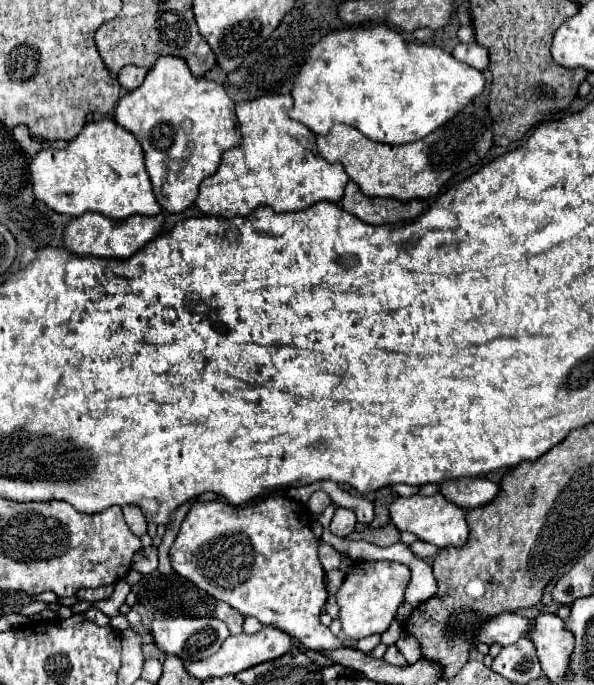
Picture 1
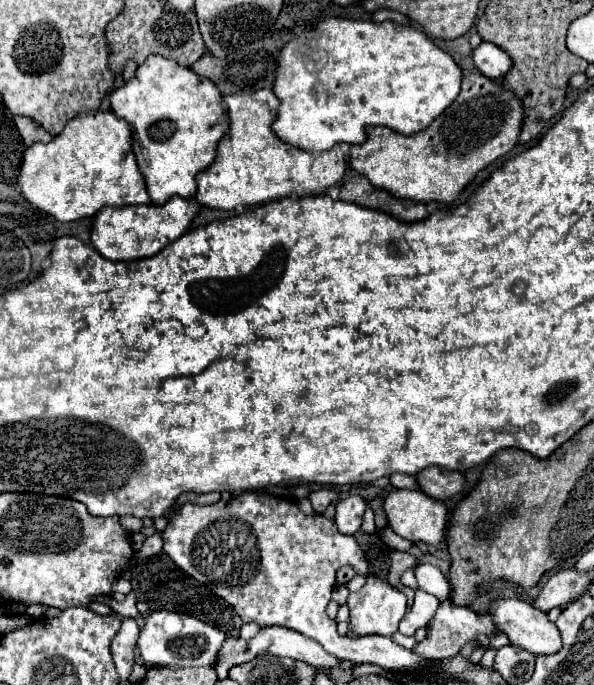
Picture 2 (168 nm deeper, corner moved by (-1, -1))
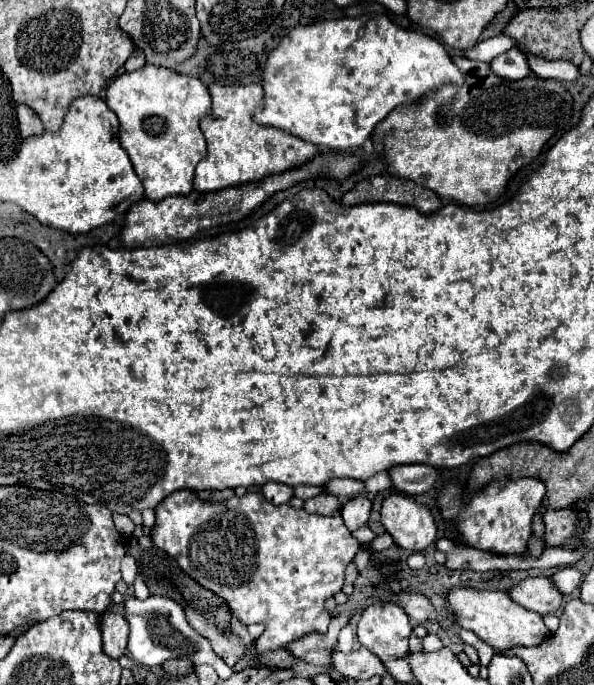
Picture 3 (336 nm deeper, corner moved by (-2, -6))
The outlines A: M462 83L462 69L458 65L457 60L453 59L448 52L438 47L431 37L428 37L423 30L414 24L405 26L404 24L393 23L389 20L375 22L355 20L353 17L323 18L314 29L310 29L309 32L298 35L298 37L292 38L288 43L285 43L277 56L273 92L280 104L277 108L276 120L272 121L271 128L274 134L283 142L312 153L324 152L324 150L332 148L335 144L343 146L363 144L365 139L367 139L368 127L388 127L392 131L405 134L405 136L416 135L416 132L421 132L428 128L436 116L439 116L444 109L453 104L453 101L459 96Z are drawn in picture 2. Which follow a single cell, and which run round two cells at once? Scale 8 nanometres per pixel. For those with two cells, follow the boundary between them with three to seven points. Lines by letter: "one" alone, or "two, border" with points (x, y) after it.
A: one

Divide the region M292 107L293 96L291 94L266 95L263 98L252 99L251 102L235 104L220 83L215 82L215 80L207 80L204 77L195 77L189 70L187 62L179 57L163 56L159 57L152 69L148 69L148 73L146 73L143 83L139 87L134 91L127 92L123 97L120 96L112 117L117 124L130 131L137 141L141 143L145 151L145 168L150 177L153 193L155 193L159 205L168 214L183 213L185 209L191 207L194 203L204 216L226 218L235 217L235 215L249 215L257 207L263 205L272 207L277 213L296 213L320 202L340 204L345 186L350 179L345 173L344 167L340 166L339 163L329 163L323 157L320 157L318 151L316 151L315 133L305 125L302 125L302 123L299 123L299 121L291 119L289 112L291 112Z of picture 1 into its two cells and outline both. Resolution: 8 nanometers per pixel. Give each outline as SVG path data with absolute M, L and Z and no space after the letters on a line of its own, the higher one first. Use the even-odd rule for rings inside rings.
M159 57L143 83L121 97L112 113L114 121L141 143L153 193L170 214L183 213L198 197L199 185L217 172L225 151L241 145L236 104L215 80L195 77L185 60Z
M266 95L252 99L251 102L236 104L236 115L242 136L238 148L225 151L221 165L215 174L199 185L195 201L204 216L235 217L249 215L257 207L267 205L277 213L296 213L320 202L340 204L344 189L350 180L344 167L339 163L329 163L316 151L316 135L299 121L291 119L289 112L293 107L293 96Z

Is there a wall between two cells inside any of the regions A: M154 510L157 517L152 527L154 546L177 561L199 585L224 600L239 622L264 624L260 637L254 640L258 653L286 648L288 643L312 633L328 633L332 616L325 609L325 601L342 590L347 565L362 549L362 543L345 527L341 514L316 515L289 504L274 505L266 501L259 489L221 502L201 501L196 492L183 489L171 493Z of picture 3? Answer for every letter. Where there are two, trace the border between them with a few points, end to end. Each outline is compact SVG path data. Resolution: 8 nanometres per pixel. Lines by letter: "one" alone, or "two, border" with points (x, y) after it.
A: one

